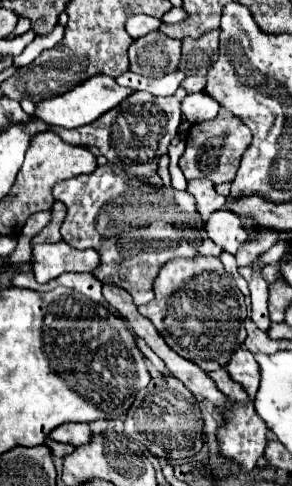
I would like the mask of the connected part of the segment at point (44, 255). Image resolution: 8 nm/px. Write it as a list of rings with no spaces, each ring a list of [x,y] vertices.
[[[66,242],[38,244],[32,250],[32,272],[40,284],[58,278],[64,272],[92,272],[98,264],[98,252],[76,250]]]

